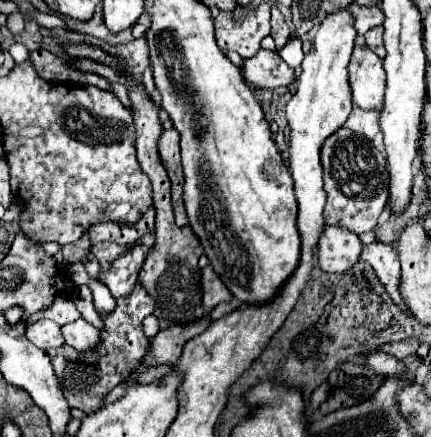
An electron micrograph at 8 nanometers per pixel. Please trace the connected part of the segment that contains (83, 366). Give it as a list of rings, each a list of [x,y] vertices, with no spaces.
[[[137,284],[129,296],[117,300],[113,314],[103,318],[105,330],[101,330],[101,344],[95,352],[77,352],[67,344],[61,348],[45,350],[63,388],[63,396],[71,408],[79,408],[87,414],[99,410],[103,398],[137,368],[139,360],[147,354],[149,348],[149,338],[143,334],[143,318],[153,314],[153,310],[153,298],[141,284]]]

